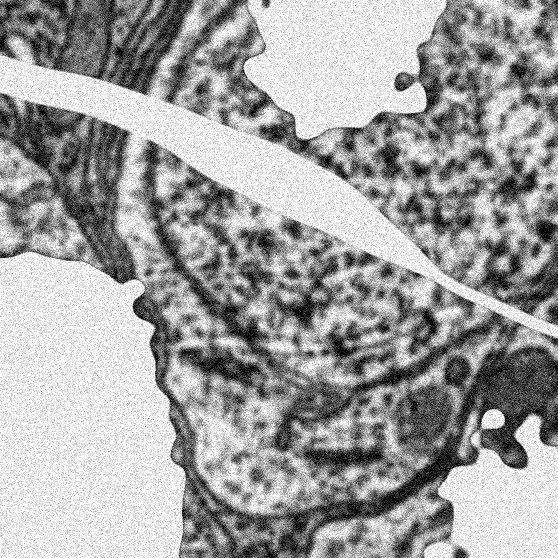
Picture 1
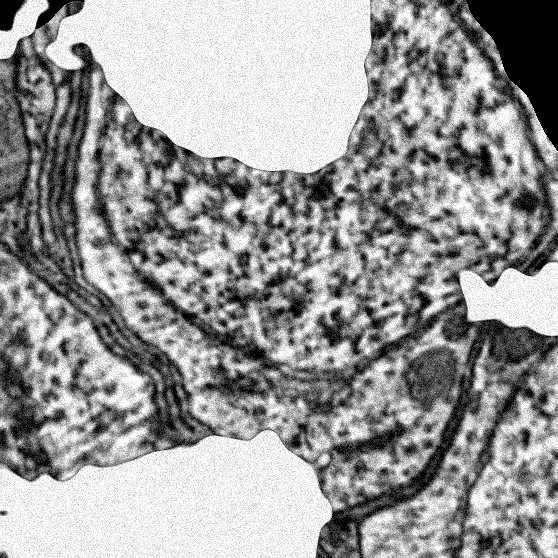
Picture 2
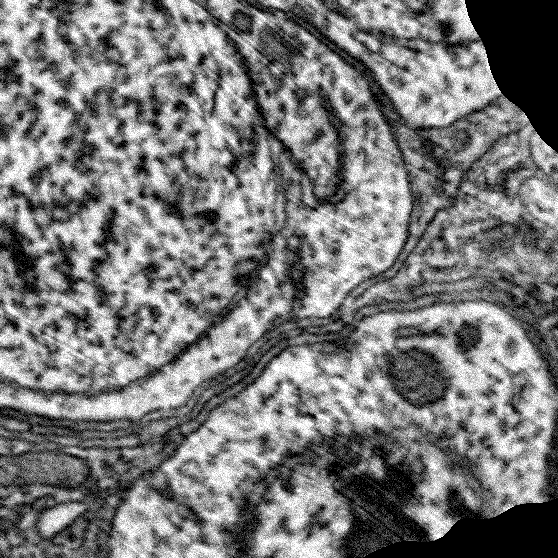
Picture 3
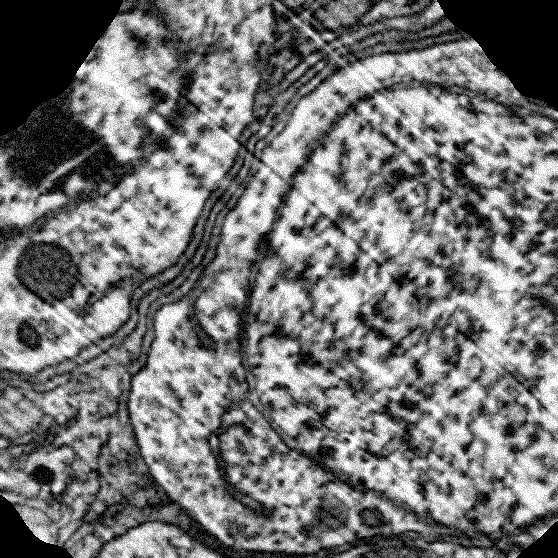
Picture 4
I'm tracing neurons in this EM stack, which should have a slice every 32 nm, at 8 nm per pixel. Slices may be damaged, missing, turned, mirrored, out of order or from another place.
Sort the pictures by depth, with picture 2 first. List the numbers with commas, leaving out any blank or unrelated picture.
2, 1, 3, 4

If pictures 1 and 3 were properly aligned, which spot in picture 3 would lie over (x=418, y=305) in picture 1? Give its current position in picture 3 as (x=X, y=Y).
(x=190, y=76)

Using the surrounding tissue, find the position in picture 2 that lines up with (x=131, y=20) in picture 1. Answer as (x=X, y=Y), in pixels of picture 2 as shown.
(x=42, y=115)

